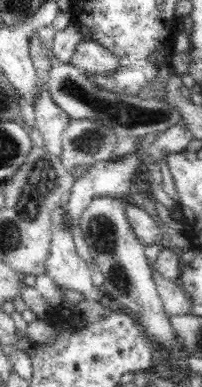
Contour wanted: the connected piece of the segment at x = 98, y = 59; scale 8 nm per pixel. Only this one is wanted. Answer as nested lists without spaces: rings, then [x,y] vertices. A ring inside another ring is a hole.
[[[80,42],[75,47],[70,63],[82,72],[111,77],[121,66],[114,53],[97,42]]]

